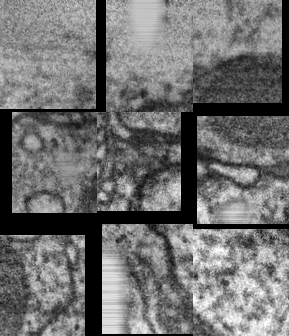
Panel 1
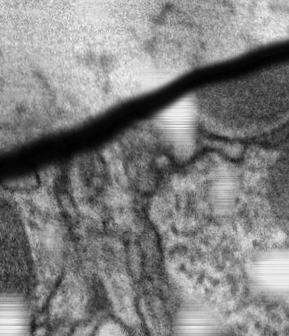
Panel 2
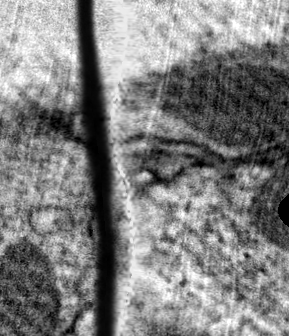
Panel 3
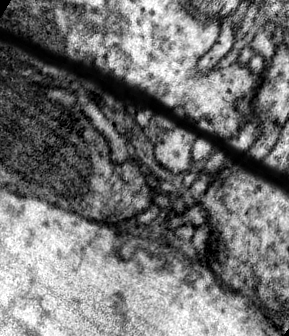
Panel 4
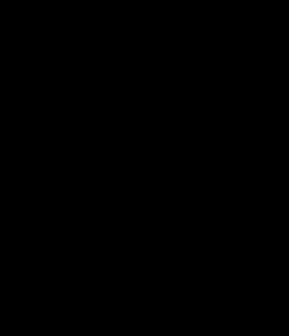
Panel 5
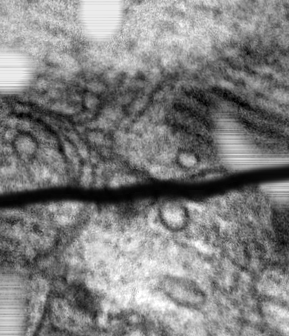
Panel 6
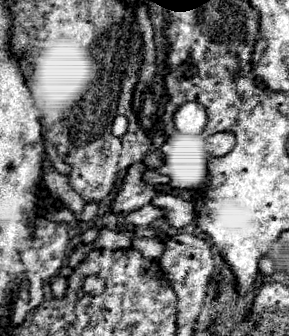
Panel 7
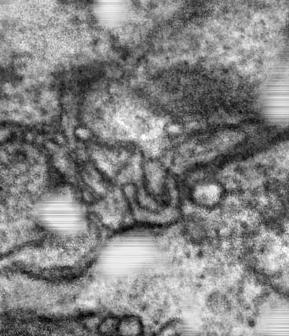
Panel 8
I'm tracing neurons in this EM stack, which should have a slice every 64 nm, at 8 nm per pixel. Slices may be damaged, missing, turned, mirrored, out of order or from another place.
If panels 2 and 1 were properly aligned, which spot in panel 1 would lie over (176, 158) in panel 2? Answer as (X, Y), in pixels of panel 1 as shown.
(172, 165)

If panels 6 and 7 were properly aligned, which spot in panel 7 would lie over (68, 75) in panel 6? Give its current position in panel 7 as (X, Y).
(26, 233)

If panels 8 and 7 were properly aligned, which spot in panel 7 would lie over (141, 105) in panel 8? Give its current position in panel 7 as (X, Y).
(85, 148)

